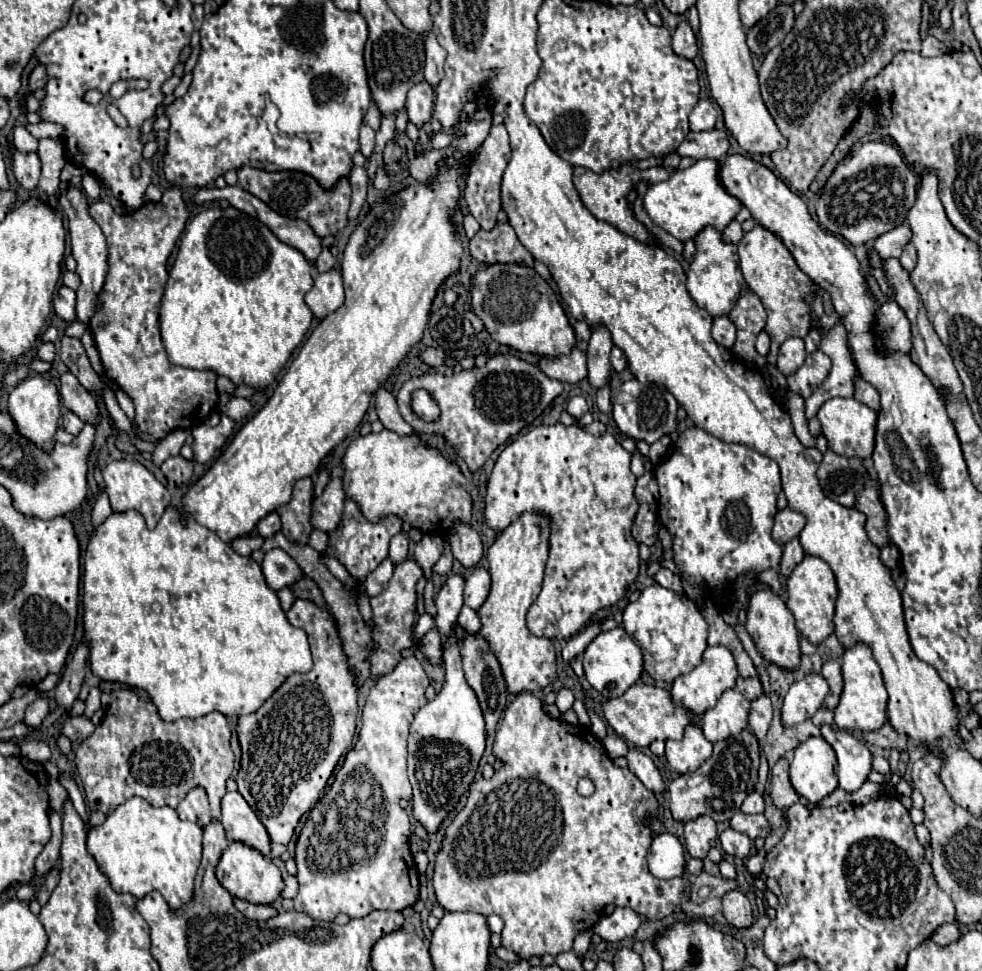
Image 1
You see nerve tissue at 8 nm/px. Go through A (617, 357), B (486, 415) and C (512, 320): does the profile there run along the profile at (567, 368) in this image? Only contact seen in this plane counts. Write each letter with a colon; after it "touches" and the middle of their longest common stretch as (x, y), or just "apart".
A: apart
B: touches (548, 375)
C: touches (559, 354)

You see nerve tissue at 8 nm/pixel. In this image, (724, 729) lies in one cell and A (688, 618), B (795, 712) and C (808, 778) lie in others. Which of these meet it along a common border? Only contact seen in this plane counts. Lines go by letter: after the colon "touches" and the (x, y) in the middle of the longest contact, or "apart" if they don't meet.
A: apart
B: apart
C: apart

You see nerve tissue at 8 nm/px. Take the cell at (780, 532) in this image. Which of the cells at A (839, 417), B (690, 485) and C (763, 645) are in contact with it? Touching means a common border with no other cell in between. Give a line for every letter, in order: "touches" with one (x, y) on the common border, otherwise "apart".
A: apart
B: touches (771, 531)
C: apart

